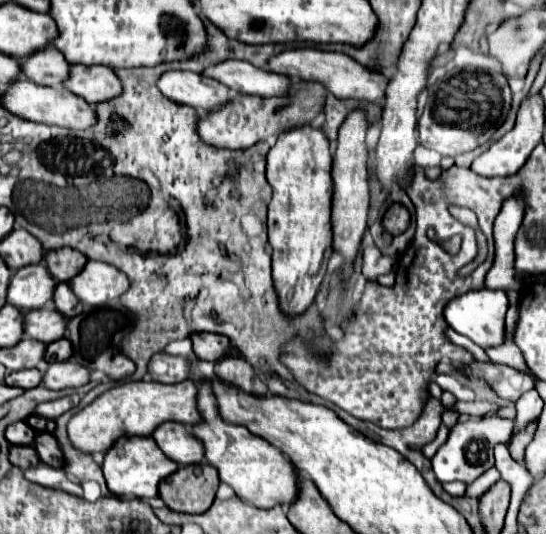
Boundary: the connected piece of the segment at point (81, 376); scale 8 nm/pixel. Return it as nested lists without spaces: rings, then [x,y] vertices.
[[[62,361],[62,363],[50,363],[44,377],[42,385],[48,389],[66,389],[66,387],[80,387],[90,381],[90,371],[84,369],[80,363],[72,361]]]

